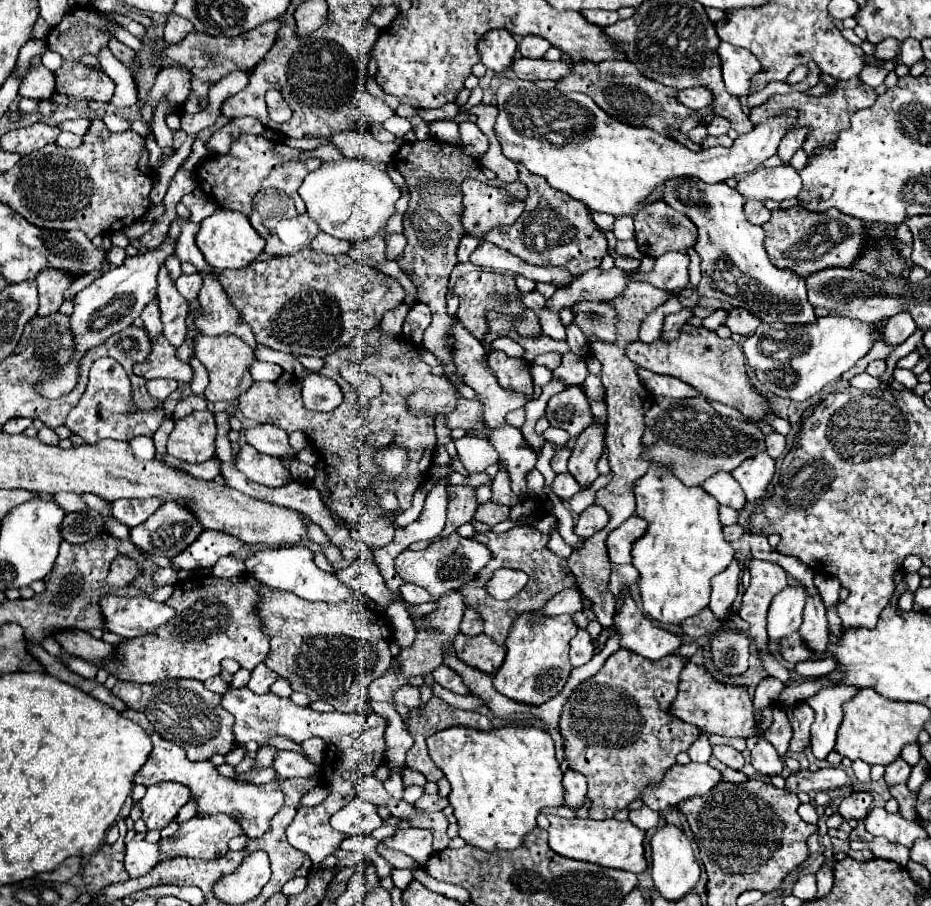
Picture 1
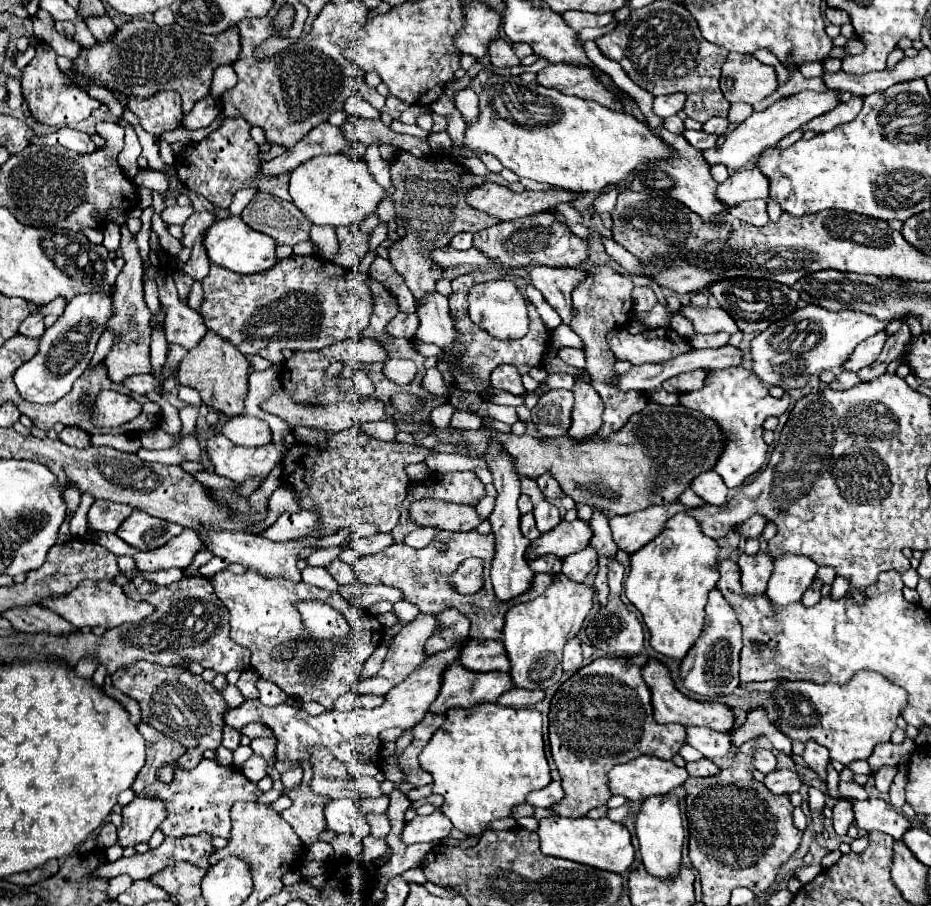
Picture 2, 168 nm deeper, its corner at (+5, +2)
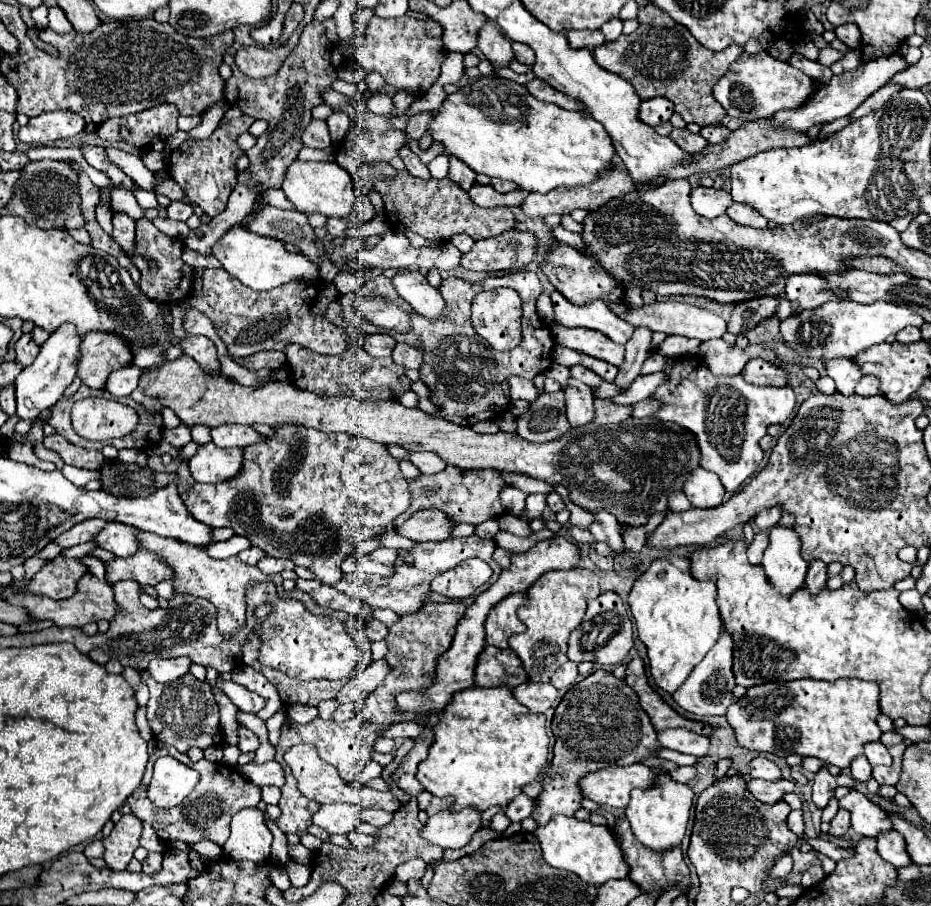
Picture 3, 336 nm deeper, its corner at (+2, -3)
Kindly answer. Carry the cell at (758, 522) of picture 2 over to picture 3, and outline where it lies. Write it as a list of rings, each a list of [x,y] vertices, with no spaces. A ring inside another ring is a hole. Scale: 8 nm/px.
[[[769,508],[769,510],[759,512],[753,522],[755,522],[755,526],[761,532],[767,532],[767,530],[771,530],[779,522],[779,518],[781,518],[781,508]]]

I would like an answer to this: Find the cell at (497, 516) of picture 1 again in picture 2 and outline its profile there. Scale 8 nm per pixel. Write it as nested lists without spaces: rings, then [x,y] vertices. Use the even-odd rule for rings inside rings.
[[[418,499],[410,505],[410,521],[420,527],[434,527],[442,531],[472,531],[480,517],[474,507],[446,503],[438,499]]]

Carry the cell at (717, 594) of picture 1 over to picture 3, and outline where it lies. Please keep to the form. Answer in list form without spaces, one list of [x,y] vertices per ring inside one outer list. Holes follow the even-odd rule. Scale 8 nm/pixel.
[[[723,624],[723,634],[715,642],[715,646],[705,654],[705,658],[691,670],[687,682],[675,690],[675,702],[697,716],[721,716],[727,712],[731,702],[735,702],[733,690],[735,688],[735,674],[733,674],[733,638],[731,632]]]

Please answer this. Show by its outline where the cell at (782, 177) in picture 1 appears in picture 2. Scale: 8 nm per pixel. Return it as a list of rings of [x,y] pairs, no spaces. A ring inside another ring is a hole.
[[[746,167],[716,187],[716,199],[726,207],[734,207],[746,199],[768,199],[768,181],[756,167]]]

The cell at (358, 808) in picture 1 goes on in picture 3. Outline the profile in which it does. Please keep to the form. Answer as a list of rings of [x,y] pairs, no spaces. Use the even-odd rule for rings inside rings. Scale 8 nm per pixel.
[[[325,804],[313,816],[313,824],[329,834],[349,834],[357,828],[361,808],[355,804]]]

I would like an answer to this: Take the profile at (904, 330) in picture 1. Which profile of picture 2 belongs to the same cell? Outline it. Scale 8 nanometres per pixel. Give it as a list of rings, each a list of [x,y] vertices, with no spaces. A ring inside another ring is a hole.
[[[886,331],[884,333],[878,333],[878,337],[872,337],[868,341],[862,341],[846,359],[846,363],[842,365],[844,371],[852,371],[852,373],[858,373],[862,367],[868,367],[876,361],[876,357],[880,355],[884,343],[886,343],[888,335]]]

